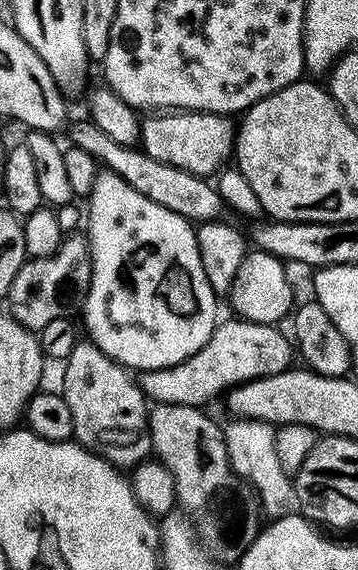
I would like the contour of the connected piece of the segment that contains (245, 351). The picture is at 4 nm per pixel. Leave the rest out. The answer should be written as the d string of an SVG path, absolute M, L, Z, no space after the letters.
M241 318L233 319L223 319L215 327L212 338L208 338L208 342L204 342L204 346L200 346L200 350L196 354L192 354L192 358L188 358L176 366L141 373L142 393L151 401L159 404L179 404L180 406L202 408L209 400L216 399L218 395L219 399L236 386L247 384L250 380L259 380L272 374L280 374L291 367L293 360L290 359L295 359L296 352L292 347L291 337L287 333L285 336L280 330L281 327L273 324L257 324L254 321Z

